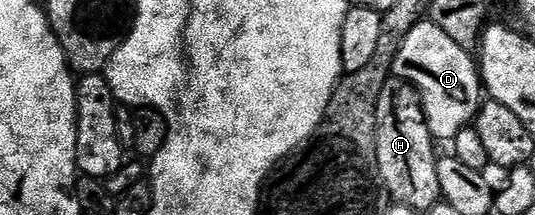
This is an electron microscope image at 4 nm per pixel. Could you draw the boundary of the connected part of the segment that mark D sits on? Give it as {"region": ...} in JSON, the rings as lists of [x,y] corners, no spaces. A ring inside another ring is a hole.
{"region":[[[432,20],[419,21],[410,35],[406,35],[392,71],[420,92],[424,118],[433,141],[455,142],[456,136],[475,122],[482,104],[482,82],[477,62],[469,50],[458,47],[458,43],[454,43],[454,39],[450,39],[450,35]]]}

